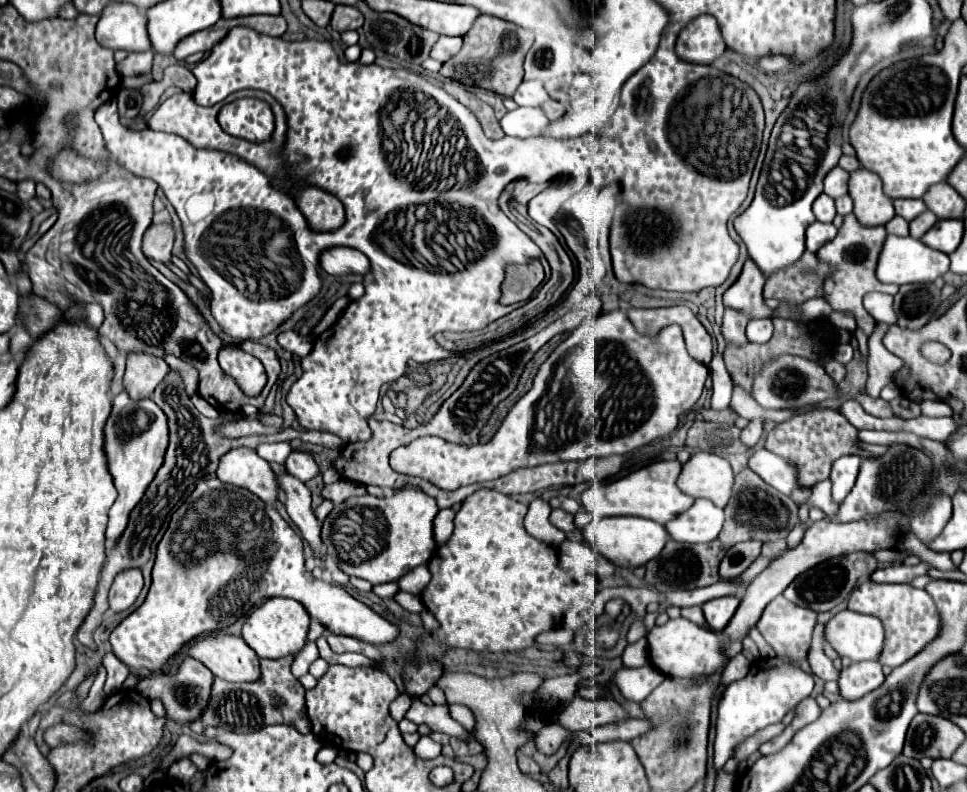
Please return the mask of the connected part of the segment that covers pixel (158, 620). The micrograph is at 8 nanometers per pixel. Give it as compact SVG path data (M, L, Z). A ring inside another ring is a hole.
M205 478L197 482L197 488L189 494L189 500L185 500L185 504L181 504L181 508L173 512L169 528L157 544L153 582L147 592L147 598L111 632L111 648L115 656L129 668L157 672L191 638L203 632L213 632L231 626L249 608L253 608L257 600L273 596L293 598L301 602L309 616L319 620L333 634L351 636L373 646L391 644L399 636L399 628L395 624L373 612L363 602L349 596L343 586L317 580L311 572L305 570L301 538L271 504L259 500L255 494L249 494L247 490L229 486L217 478ZM231 542L239 542L239 546L251 546L251 552L243 556L235 546L231 548Z

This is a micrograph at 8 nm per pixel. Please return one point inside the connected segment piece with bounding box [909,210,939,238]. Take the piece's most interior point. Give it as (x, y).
(927, 220)

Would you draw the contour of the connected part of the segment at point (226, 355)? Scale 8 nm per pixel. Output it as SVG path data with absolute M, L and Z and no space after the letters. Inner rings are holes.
M231 344L231 348L221 350L219 364L227 374L231 374L237 380L241 390L249 396L259 394L267 382L263 364L251 354L245 354L243 350L239 350L237 344Z

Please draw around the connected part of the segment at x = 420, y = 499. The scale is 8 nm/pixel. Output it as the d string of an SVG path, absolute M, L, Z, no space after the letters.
M401 488L389 498L351 496L337 504L323 520L321 540L329 560L345 574L369 580L371 584L395 582L405 572L433 558L433 518L437 512L435 500L419 488Z

